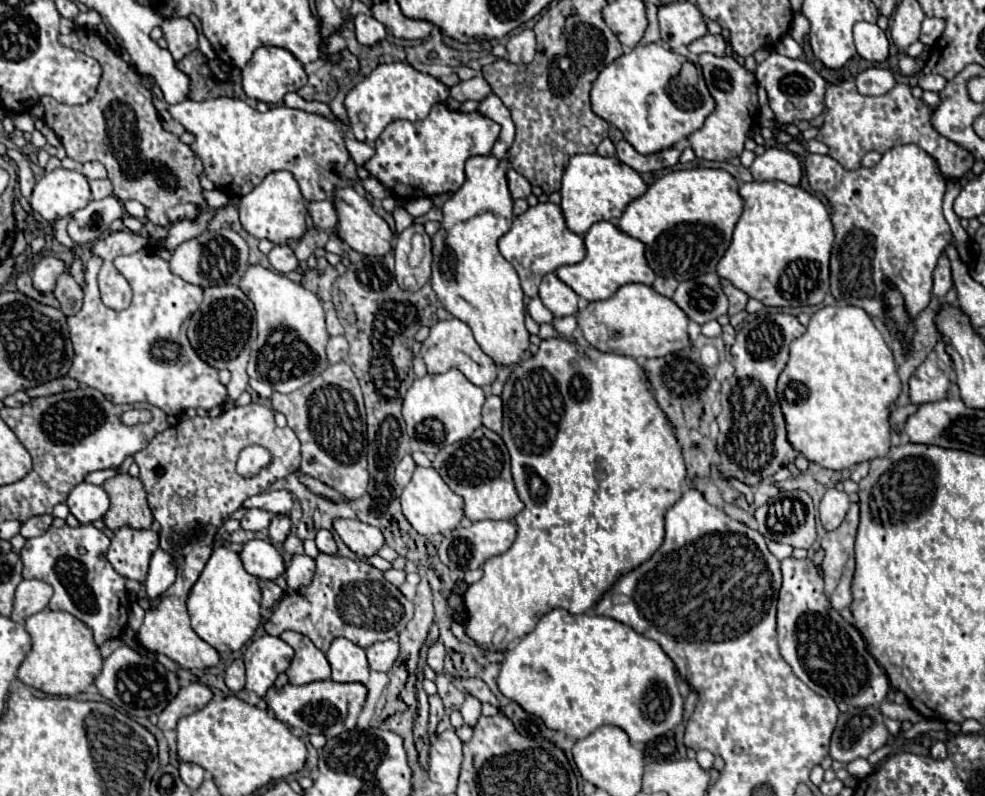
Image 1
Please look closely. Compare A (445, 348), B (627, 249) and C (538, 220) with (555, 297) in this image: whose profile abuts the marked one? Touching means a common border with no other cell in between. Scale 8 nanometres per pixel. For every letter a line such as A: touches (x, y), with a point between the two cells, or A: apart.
A: apart
B: touches (568, 285)
C: touches (540, 281)

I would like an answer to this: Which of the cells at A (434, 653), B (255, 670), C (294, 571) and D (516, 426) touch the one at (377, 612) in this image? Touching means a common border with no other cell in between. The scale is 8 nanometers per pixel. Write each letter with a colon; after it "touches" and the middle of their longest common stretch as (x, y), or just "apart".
A: apart
B: touches (272, 635)
C: touches (311, 579)
D: apart

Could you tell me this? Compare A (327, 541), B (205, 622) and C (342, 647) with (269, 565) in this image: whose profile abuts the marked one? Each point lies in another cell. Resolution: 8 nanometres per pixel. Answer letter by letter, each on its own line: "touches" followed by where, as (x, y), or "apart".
A: apart
B: touches (244, 566)
C: apart

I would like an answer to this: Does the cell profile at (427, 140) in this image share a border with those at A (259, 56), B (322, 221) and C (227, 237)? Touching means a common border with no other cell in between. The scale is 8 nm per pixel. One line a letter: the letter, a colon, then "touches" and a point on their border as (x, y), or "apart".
A: apart
B: apart
C: apart

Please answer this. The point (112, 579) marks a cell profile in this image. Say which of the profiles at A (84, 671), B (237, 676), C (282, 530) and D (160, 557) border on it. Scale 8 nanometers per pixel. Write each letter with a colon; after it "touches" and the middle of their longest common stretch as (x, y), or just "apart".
A: touches (78, 619)
B: apart
C: apart
D: apart

